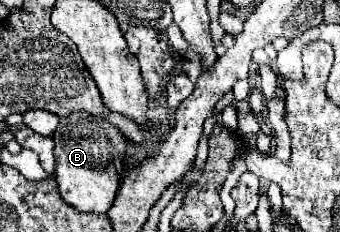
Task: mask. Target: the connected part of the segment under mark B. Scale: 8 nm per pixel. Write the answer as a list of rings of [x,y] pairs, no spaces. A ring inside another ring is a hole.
[[[74,112],[72,116],[60,118],[58,128],[52,134],[54,156],[56,156],[56,182],[62,200],[78,212],[106,212],[118,192],[120,178],[124,174],[126,138],[102,116]]]

